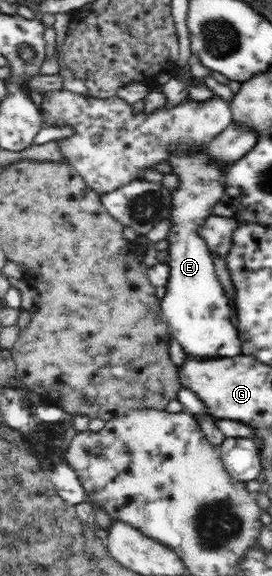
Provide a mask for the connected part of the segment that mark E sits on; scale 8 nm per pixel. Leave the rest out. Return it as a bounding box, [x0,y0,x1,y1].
[161,147,241,362]

